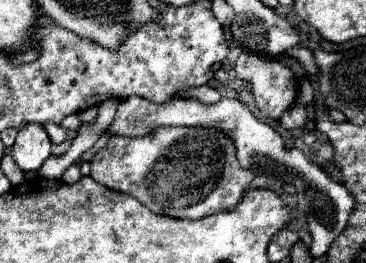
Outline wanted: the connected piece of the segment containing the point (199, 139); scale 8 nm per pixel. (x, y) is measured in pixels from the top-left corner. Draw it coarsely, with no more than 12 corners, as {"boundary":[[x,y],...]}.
{"boundary":[[200,126],[110,136],[98,184],[154,214],[232,210],[254,180]]}

